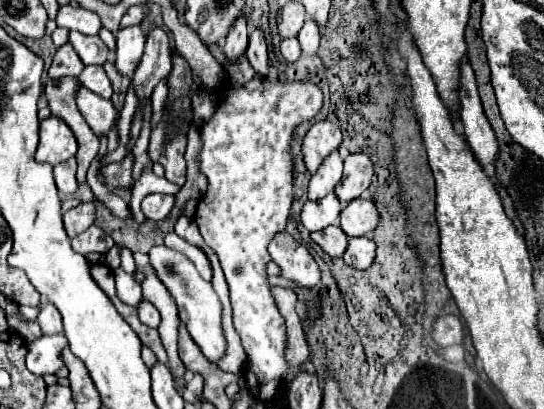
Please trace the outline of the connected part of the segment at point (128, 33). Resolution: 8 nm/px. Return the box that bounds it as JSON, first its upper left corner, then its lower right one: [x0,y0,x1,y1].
[114,26,146,76]

